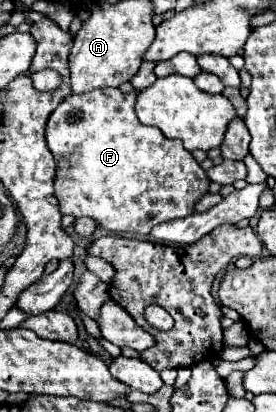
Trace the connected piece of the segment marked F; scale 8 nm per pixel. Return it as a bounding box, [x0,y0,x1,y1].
[47,89,211,235]

